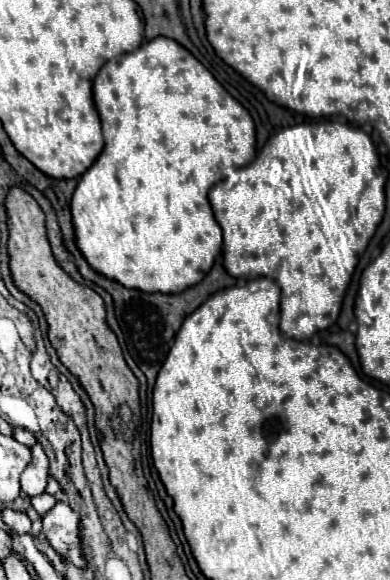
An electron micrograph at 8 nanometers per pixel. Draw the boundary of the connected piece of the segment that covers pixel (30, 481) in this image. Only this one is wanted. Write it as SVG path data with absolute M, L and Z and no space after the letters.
M40 443L32 445L30 451L32 451L32 461L22 471L20 485L22 485L24 493L28 493L30 497L34 497L34 495L44 493L44 489L46 489L46 481L48 481L48 457L42 451Z

